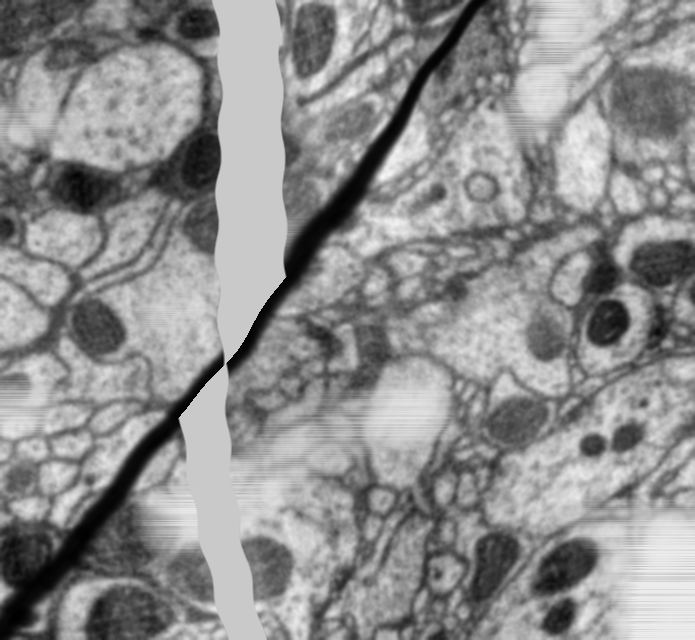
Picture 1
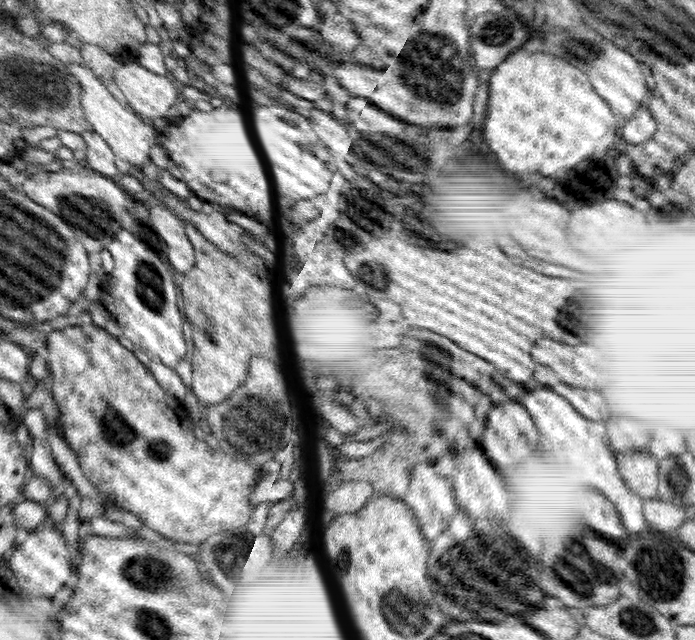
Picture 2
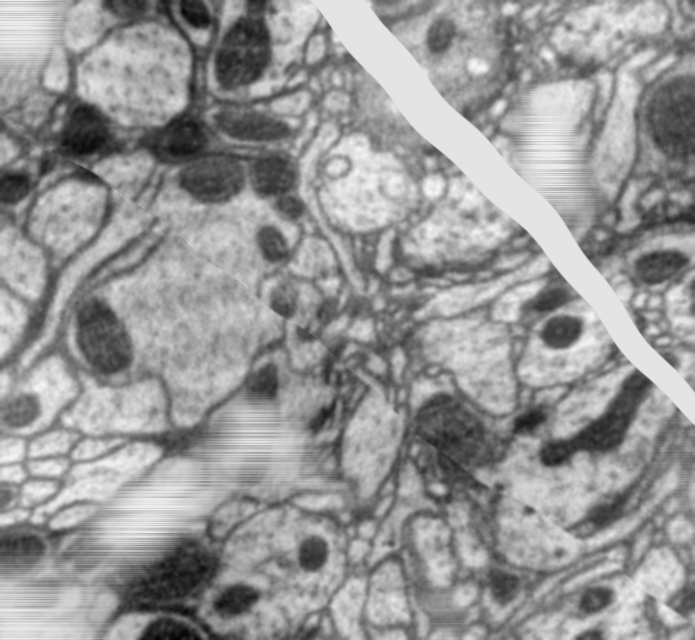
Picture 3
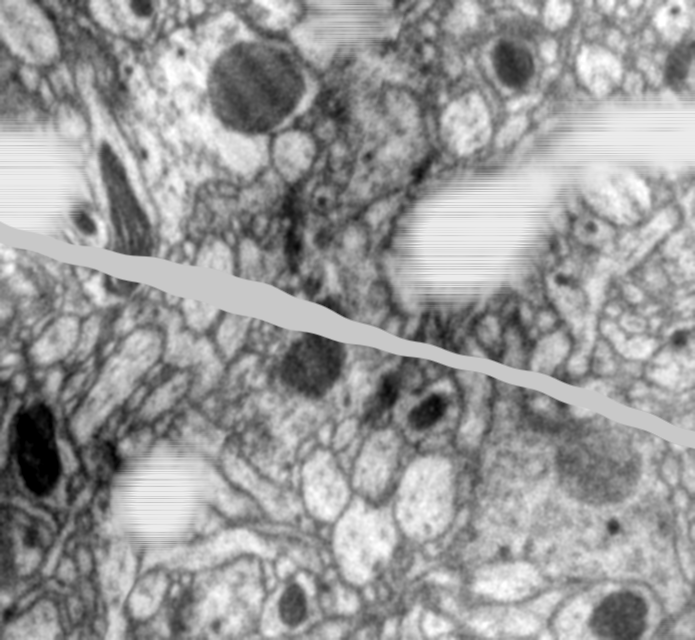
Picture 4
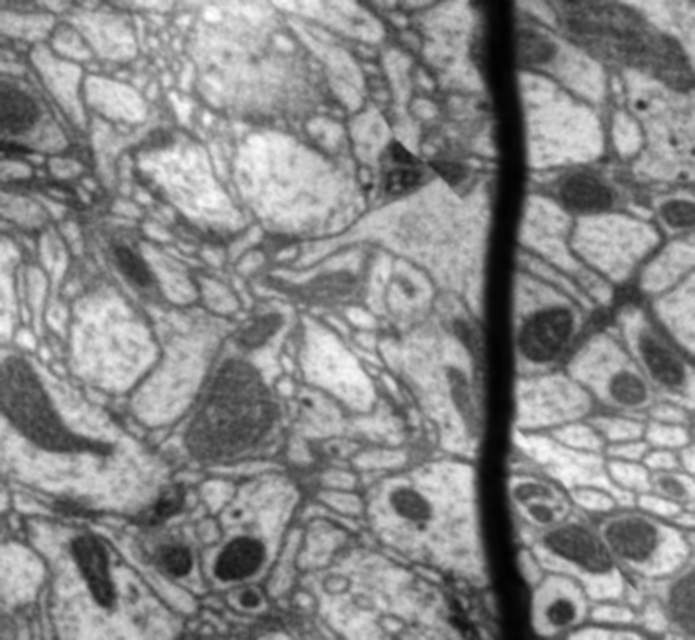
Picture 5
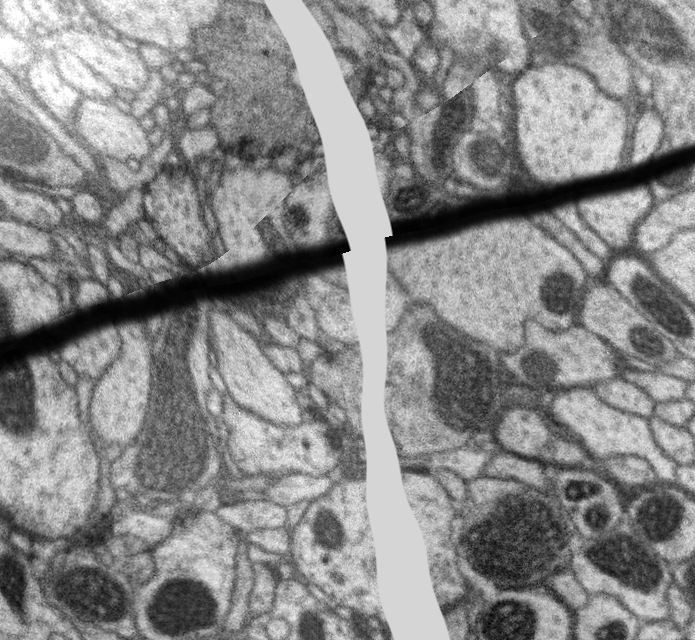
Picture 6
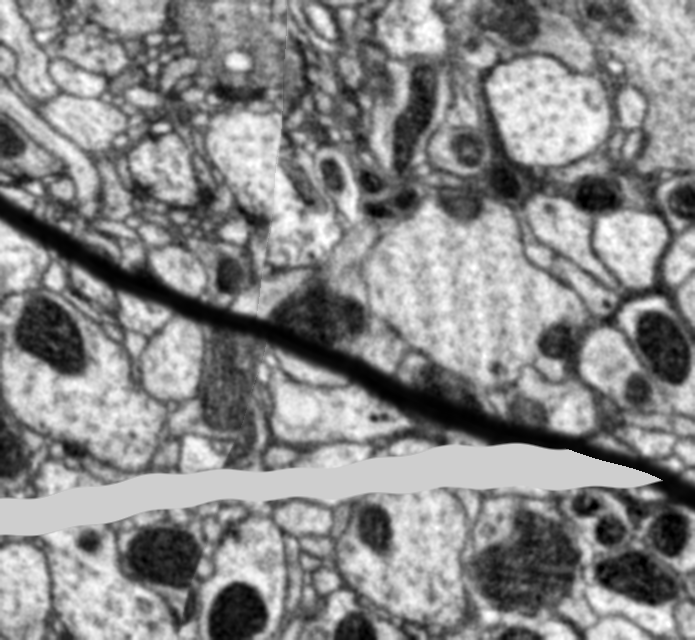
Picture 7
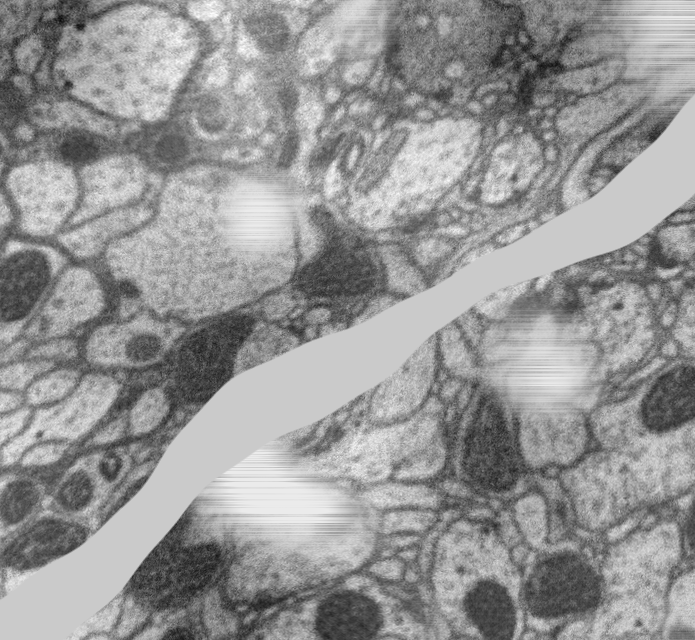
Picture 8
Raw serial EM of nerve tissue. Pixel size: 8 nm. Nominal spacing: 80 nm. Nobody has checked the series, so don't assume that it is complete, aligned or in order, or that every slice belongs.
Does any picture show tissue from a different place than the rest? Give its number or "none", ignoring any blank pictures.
4

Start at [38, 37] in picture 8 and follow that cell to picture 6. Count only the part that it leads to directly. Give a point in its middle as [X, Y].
[647, 133]

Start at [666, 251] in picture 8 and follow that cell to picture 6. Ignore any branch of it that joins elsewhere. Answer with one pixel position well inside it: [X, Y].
[37, 210]

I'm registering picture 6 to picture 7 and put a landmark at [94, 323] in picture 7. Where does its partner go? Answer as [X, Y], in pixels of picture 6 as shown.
[46, 363]

